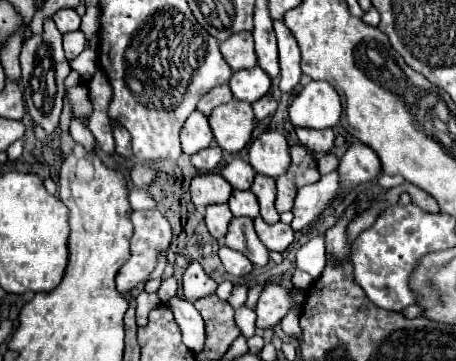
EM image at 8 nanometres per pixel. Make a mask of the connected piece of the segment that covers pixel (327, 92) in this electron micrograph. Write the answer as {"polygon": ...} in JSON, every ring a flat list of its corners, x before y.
{"polygon":[[310,82,292,100,290,122,294,128,336,128,340,124,340,96,328,82]]}

